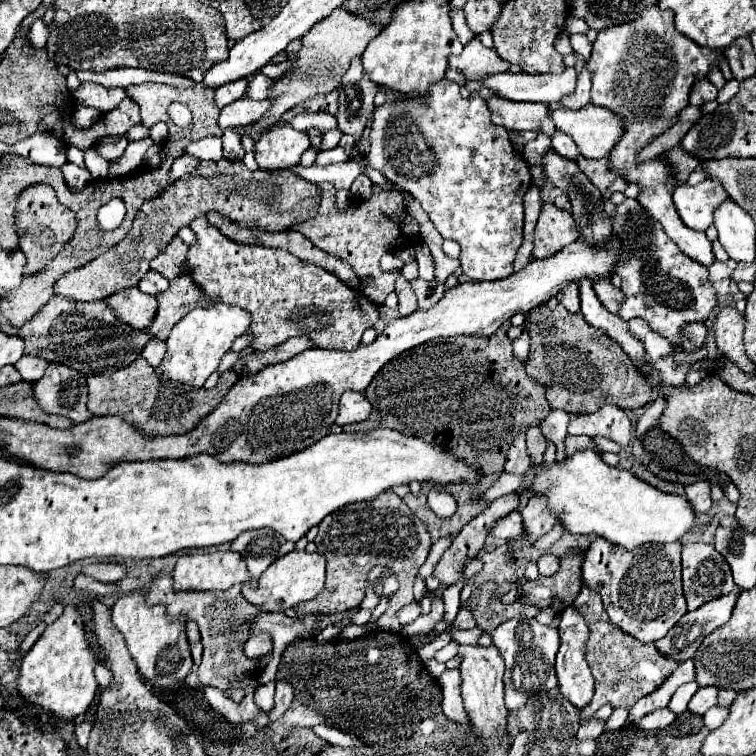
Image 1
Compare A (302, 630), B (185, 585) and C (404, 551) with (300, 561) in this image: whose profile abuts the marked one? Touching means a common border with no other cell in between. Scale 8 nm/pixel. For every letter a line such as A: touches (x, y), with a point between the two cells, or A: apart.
A: touches (272, 612)
B: touches (249, 584)
C: touches (324, 582)

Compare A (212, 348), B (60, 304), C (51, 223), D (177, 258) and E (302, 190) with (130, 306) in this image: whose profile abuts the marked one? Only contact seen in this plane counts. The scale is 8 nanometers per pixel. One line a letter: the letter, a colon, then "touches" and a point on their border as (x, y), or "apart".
A: apart
B: touches (119, 317)
C: apart
D: apart
E: touches (119, 289)

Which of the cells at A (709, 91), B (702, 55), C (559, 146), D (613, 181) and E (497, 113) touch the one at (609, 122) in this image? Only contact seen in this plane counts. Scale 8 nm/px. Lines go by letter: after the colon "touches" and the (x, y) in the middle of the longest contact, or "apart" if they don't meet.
A: apart
B: touches (618, 115)
C: touches (570, 137)
D: touches (593, 157)
E: touches (551, 119)

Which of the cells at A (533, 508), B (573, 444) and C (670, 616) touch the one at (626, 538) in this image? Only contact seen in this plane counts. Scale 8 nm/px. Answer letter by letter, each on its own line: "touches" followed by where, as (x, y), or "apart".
A: touches (547, 505)
B: touches (578, 450)
C: touches (635, 547)

